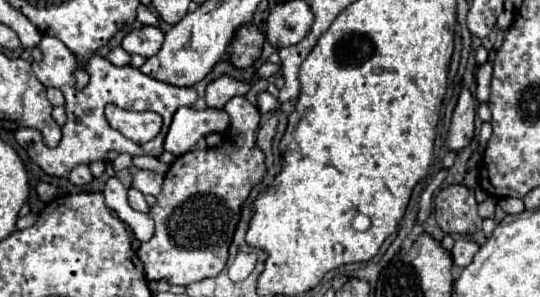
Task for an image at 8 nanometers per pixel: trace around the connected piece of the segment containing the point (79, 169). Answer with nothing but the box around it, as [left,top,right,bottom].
[69,165,93,185]

